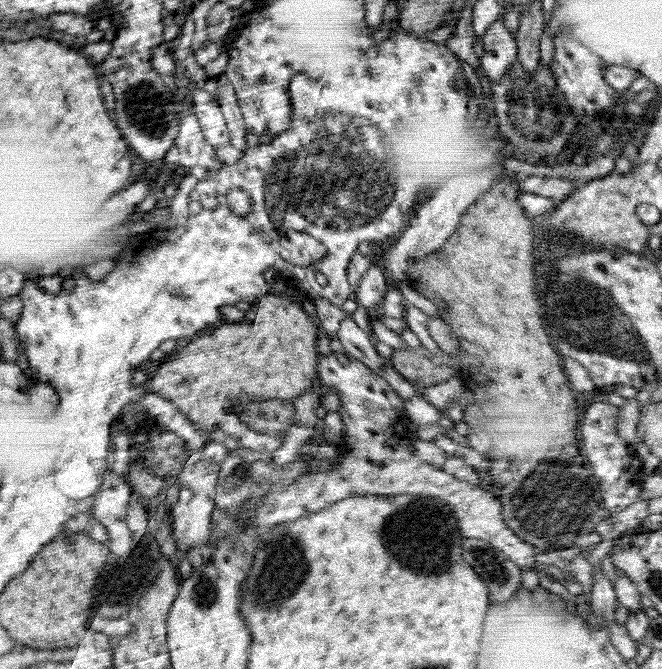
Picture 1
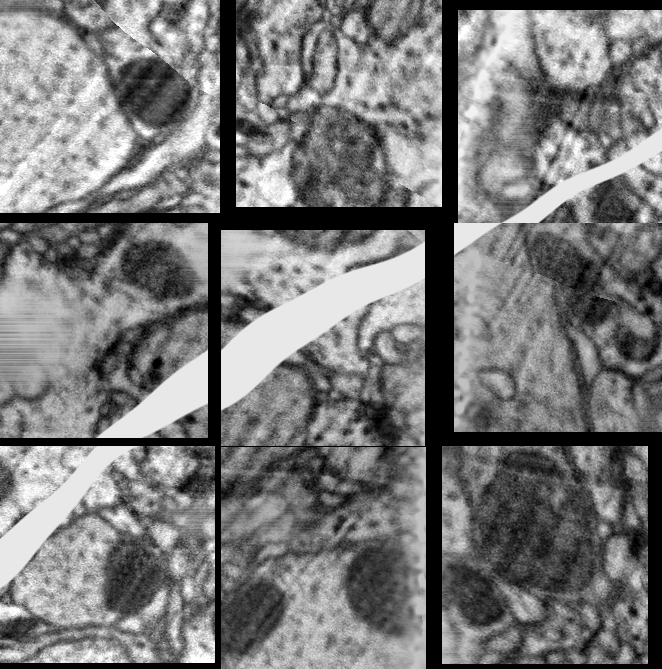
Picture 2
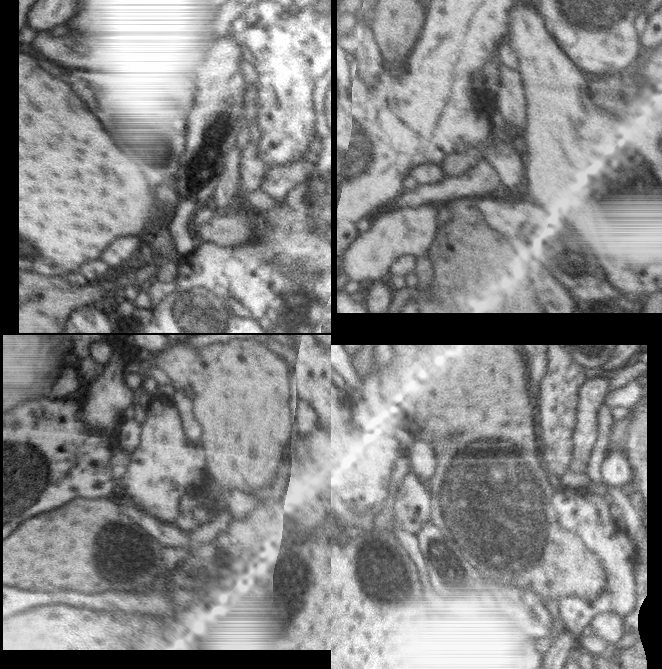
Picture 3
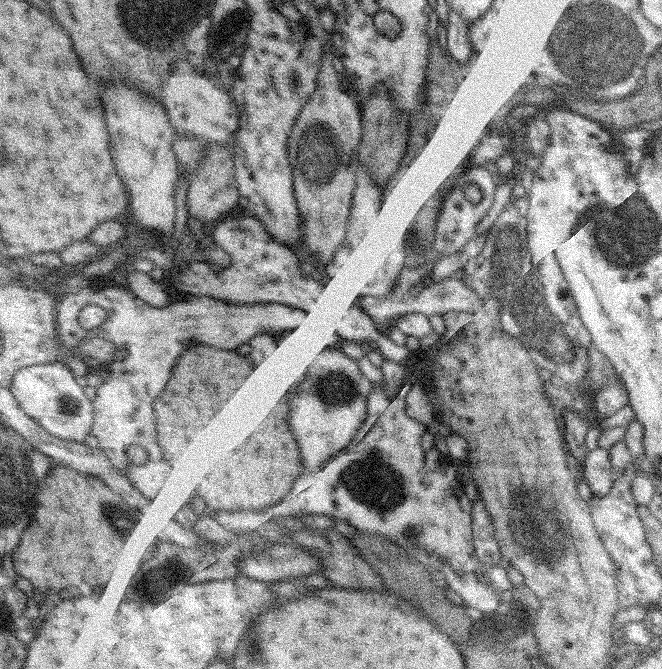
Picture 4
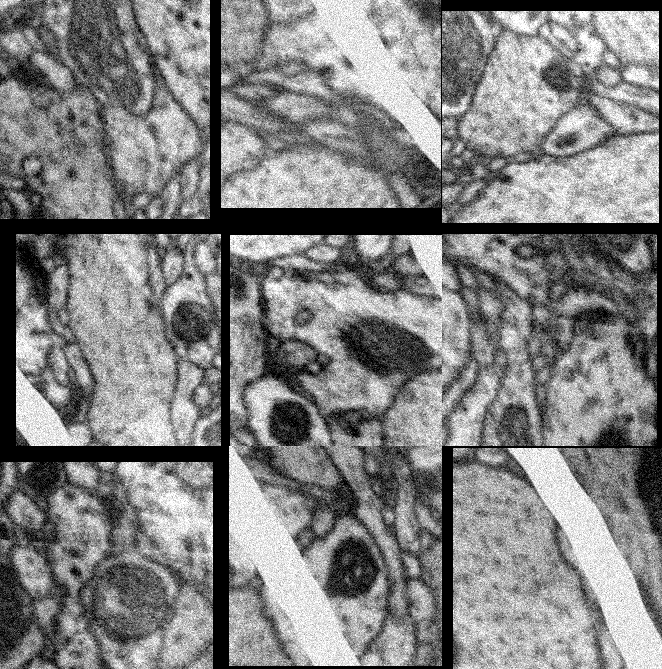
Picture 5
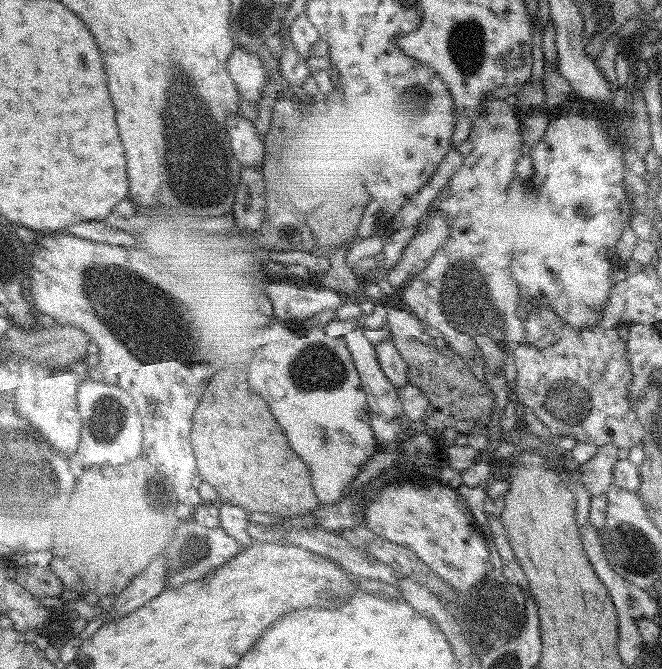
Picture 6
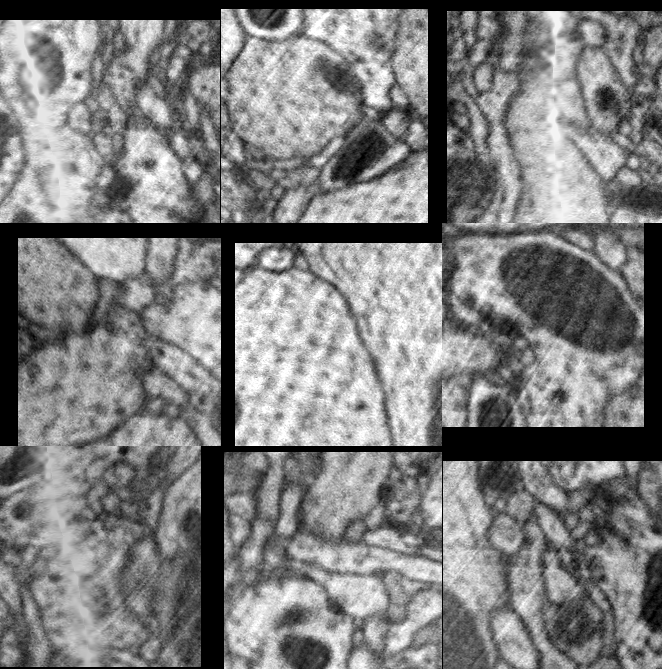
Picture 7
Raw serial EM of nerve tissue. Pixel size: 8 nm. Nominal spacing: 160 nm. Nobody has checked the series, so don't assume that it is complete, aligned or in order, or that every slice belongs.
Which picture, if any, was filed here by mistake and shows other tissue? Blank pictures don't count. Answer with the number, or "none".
none

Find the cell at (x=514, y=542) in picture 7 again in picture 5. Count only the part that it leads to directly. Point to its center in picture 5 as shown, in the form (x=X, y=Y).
(x=22, y=508)

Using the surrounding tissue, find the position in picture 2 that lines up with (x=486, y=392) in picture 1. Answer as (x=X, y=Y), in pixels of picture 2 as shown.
(x=500, y=372)

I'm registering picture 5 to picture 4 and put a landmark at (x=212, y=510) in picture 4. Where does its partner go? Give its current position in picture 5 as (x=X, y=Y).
(x=626, y=58)

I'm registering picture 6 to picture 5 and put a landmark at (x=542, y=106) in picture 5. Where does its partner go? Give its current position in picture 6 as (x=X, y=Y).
(x=138, y=543)

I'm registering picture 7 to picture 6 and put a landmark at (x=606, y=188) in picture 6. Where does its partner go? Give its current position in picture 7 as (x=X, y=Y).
(x=182, y=200)

